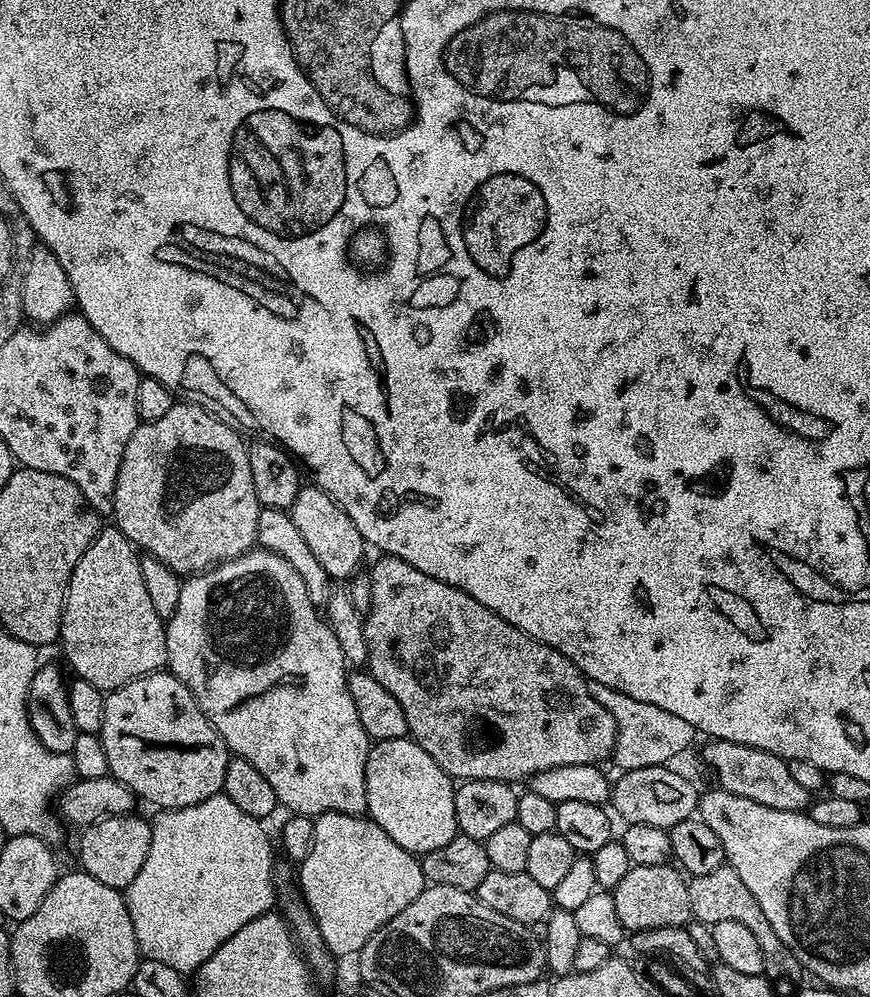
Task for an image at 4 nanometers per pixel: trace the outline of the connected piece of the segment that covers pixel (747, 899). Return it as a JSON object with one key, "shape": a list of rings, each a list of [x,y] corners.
{"shape":[[[725,866],[718,870],[710,870],[710,874],[691,877],[688,880],[688,889],[693,921],[701,920],[705,926],[718,922],[742,922],[742,926],[747,926],[752,931],[764,955],[764,976],[769,981],[796,980],[805,975],[804,967],[798,962],[798,958],[794,958],[794,954],[784,945],[782,938],[774,934],[774,926],[770,926],[766,914],[762,914],[762,906],[758,906],[754,894],[750,894],[748,887],[742,883],[742,878],[738,878],[738,874],[732,868]]]}

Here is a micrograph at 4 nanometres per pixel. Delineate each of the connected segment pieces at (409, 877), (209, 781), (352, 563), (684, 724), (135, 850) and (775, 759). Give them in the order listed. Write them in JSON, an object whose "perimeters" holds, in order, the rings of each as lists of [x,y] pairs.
{"perimeters":[[[[324,812],[315,817],[314,842],[310,846],[310,854],[299,861],[300,889],[299,895],[308,903],[314,922],[322,934],[322,942],[326,942],[328,951],[333,957],[355,957],[366,945],[367,939],[375,931],[390,922],[395,915],[402,913],[426,887],[424,872],[420,868],[419,859],[407,852],[382,826],[378,826],[367,815],[351,816],[341,812]]],[[[161,670],[139,676],[129,684],[115,688],[104,697],[104,721],[98,733],[106,746],[106,762],[111,775],[129,788],[141,801],[149,800],[160,810],[185,808],[206,798],[221,795],[230,753],[226,742],[214,730],[198,706],[194,694],[171,671]]],[[[315,486],[301,487],[292,503],[290,515],[294,526],[298,526],[298,531],[302,533],[303,540],[310,545],[314,558],[318,558],[322,570],[326,570],[333,581],[347,581],[348,577],[361,571],[363,564],[360,563],[364,560],[366,542],[346,510],[342,510],[342,506],[338,506],[338,502],[334,502],[331,496]]],[[[591,681],[588,689],[614,718],[616,745],[613,748],[612,760],[620,766],[621,771],[667,765],[672,762],[672,758],[686,751],[696,738],[695,728],[690,722],[667,713],[660,706],[640,702],[636,698],[630,698],[628,694],[602,686],[596,681]]],[[[136,815],[107,816],[83,829],[79,867],[111,888],[131,889],[134,878],[138,878],[138,870],[142,870],[142,862],[146,862],[146,854],[150,854],[151,823]]],[[[712,740],[704,748],[704,760],[716,775],[715,783],[730,790],[730,794],[742,794],[742,798],[750,798],[750,802],[762,802],[762,806],[770,806],[774,810],[804,812],[809,807],[810,794],[798,786],[798,781],[790,774],[788,761],[780,756],[742,746],[738,742]]]]}

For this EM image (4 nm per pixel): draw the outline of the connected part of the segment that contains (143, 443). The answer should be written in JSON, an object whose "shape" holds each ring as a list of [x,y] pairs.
{"shape":[[[173,402],[167,414],[162,414],[162,418],[157,420],[143,421],[134,430],[130,442],[126,442],[126,450],[122,454],[122,466],[118,470],[116,489],[112,499],[112,516],[115,527],[119,528],[120,532],[141,553],[150,555],[158,562],[170,566],[170,570],[179,572],[181,577],[187,578],[197,572],[207,572],[209,568],[223,564],[225,560],[233,560],[236,556],[249,551],[256,544],[258,514],[261,507],[254,494],[254,478],[250,478],[250,458],[248,457],[248,444],[245,437],[237,429],[231,428],[229,424],[223,424],[215,414],[207,412],[200,404]]]}

